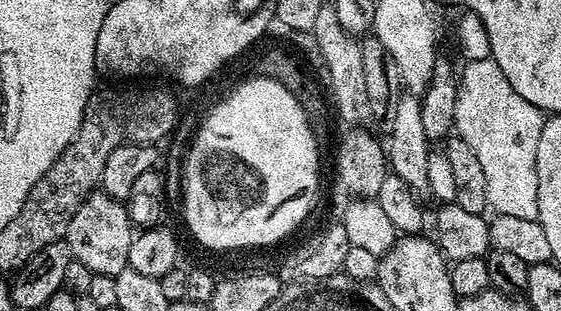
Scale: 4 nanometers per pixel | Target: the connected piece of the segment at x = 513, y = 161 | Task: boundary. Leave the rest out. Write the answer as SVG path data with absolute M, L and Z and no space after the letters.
M493 59L481 62L466 62L462 65L463 73L458 73L458 96L454 131L473 149L485 174L487 187L487 203L495 214L509 214L513 218L529 218L538 220L537 210L537 141L541 138L541 130L545 119L544 112L533 102L525 102L513 86L509 86L509 78L501 74L501 66Z

